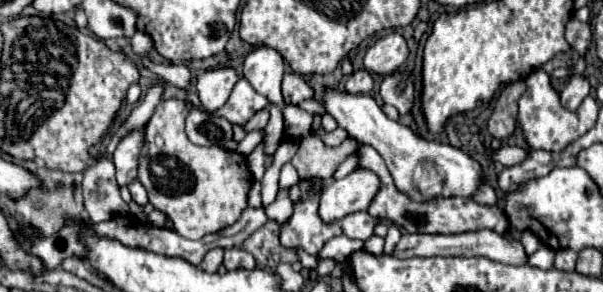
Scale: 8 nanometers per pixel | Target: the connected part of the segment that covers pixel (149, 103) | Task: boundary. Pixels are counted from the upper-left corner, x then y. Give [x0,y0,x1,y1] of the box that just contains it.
[107,83,163,155]

